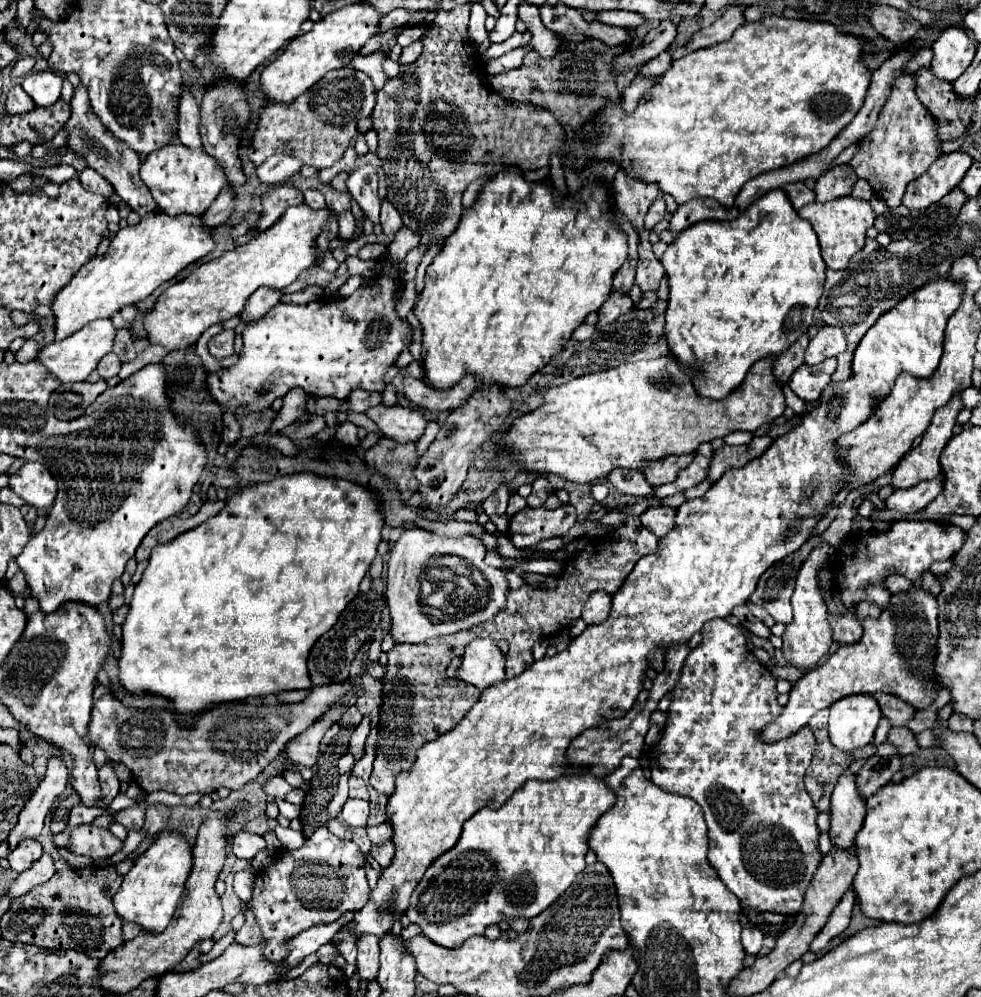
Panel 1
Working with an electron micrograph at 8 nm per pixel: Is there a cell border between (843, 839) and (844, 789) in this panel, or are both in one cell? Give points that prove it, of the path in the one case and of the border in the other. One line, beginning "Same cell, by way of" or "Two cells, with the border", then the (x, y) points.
Same cell, by way of (846, 814)

